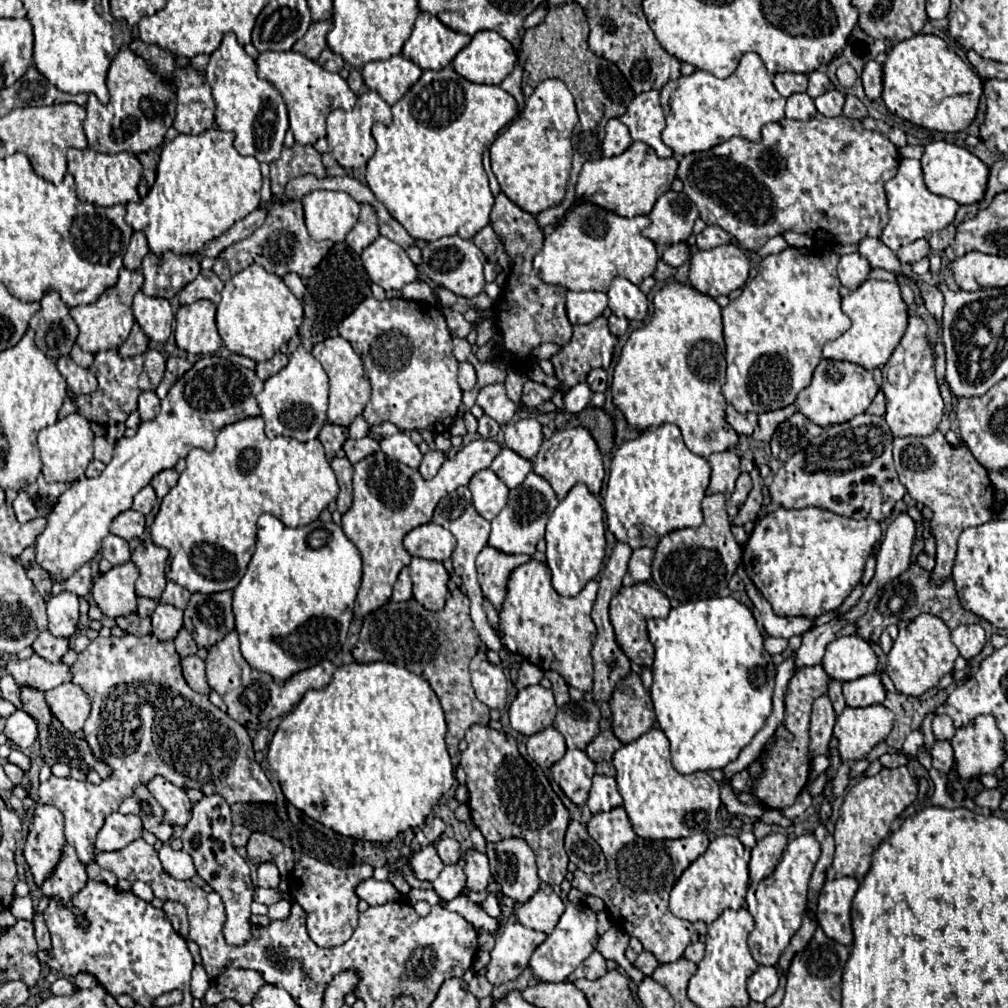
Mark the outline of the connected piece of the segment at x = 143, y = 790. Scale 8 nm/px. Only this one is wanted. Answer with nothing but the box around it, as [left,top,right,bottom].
[120,785,174,843]

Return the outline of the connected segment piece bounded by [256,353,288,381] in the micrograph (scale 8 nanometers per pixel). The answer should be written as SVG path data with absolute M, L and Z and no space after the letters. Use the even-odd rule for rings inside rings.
M276 353L270 361L262 361L262 363L256 363L256 375L266 381L268 377L272 377L274 373L278 373L284 365L288 363L288 357L284 353Z

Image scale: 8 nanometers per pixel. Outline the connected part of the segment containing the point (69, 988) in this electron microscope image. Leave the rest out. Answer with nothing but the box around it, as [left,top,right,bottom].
[52,977,76,995]

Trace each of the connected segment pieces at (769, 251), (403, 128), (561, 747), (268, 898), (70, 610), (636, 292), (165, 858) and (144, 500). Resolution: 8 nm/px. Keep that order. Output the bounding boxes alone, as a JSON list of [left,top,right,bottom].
[[760,237,786,257],[366,67,518,241],[528,727,566,769],[254,889,288,905],[48,591,80,637],[608,277,648,321],[158,845,196,879],[132,485,156,515]]

